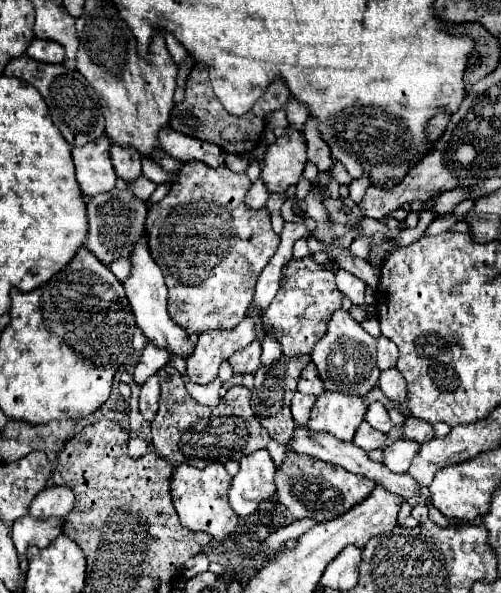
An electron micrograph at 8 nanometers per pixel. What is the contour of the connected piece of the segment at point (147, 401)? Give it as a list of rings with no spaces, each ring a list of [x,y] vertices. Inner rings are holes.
[[[152,375],[146,379],[140,391],[140,413],[146,421],[152,421],[156,417],[158,399],[160,399],[160,379],[158,375]]]

